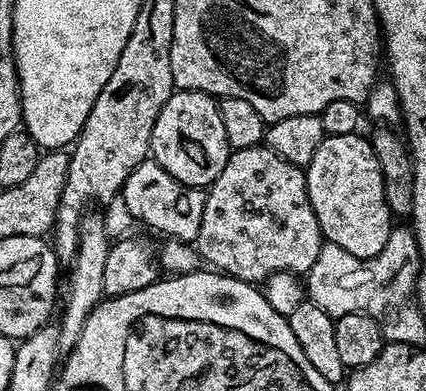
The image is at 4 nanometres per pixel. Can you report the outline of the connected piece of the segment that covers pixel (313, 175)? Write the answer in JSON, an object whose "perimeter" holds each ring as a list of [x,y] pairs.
{"perimeter":[[[326,135],[304,172],[311,209],[315,209],[322,236],[339,249],[347,249],[351,257],[370,259],[383,253],[395,219],[383,197],[383,173],[375,149],[363,135]]]}

